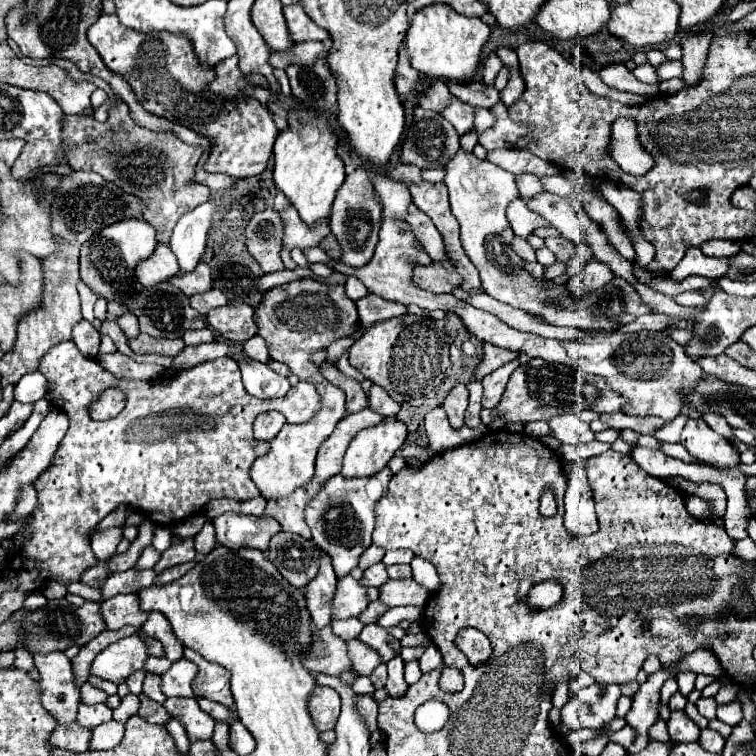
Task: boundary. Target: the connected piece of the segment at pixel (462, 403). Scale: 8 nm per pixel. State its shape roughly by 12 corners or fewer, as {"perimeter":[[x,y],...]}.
{"perimeter":[[464,383],[448,393],[442,407],[454,429],[464,427],[468,389]]}

